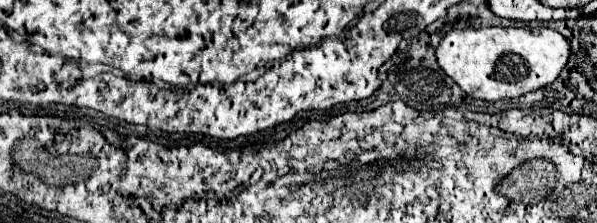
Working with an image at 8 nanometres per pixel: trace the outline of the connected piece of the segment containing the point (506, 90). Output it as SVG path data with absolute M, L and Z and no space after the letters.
M482 27L450 31L436 47L438 65L474 99L514 99L552 85L570 59L570 43L546 27Z

